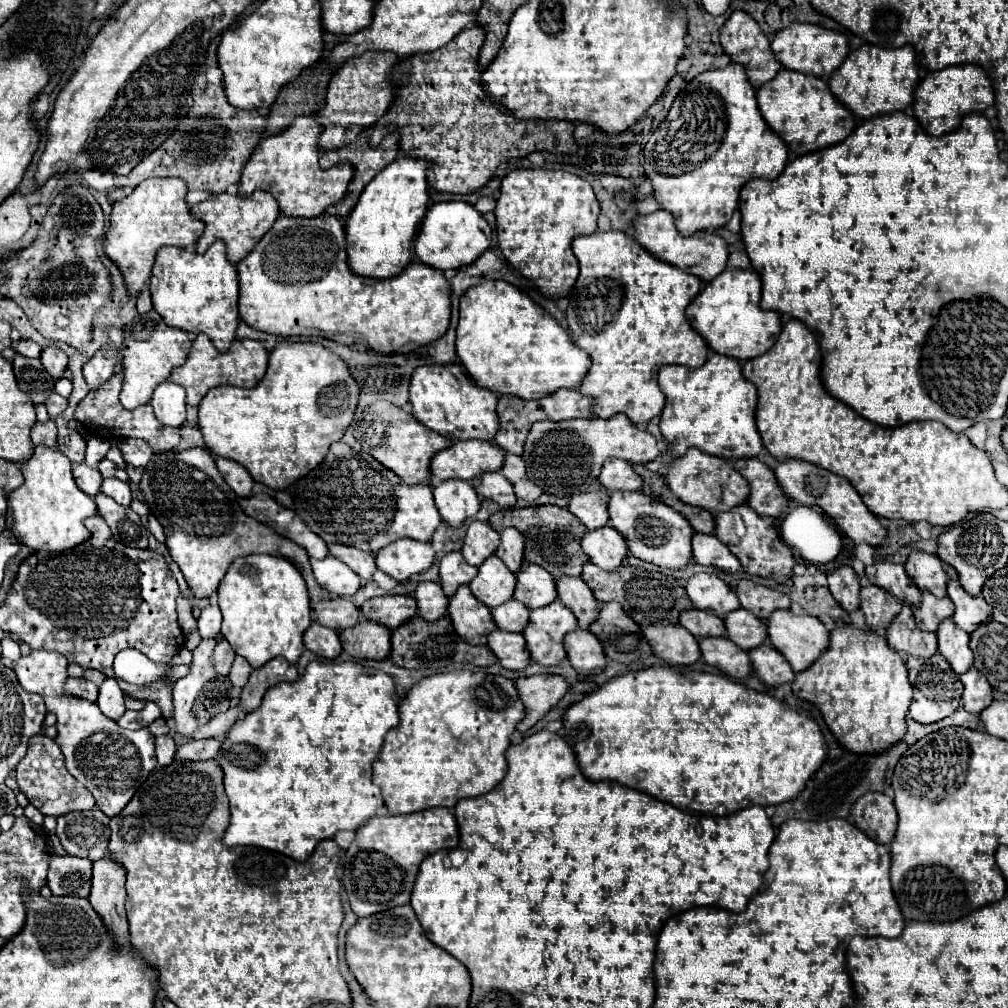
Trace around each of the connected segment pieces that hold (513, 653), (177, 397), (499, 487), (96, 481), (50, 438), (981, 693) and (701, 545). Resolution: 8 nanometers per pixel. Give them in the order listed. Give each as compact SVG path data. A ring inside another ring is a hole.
M495 630L491 632L487 646L495 652L501 666L509 670L523 670L531 662L523 634Z
M163 382L155 388L153 398L151 398L151 406L155 408L155 416L161 424L165 426L181 426L185 422L185 388L175 384L175 382Z
M487 472L483 476L477 476L475 480L471 480L471 486L475 488L475 492L503 508L513 508L515 506L515 492L511 482L501 474L501 472Z
M77 464L73 466L73 478L77 486L91 498L97 496L97 492L101 490L101 474L97 472L97 468L91 468L87 464Z
M53 420L47 422L37 422L31 430L31 440L33 444L45 444L49 448L57 446L57 428Z
M975 668L961 674L961 682L965 686L965 690L963 690L963 708L967 712L979 714L987 708L987 704L993 702L993 688L989 686L987 678L981 672L977 672Z
M695 534L693 536L693 556L697 564L715 566L725 572L741 570L739 560L729 552L729 548L717 540L715 534Z

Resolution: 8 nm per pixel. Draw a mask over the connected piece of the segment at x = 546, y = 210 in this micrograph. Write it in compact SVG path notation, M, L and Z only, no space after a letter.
M511 170L501 182L501 196L497 200L495 218L497 218L497 240L505 260L517 268L527 280L535 282L547 298L561 298L573 288L579 276L579 264L571 250L571 242L577 236L587 236L597 230L597 216L599 216L599 202L593 194L591 184L587 180L563 172L563 170Z

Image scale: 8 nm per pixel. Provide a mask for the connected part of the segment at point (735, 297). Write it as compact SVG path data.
M725 270L715 280L711 280L703 292L687 306L685 316L691 328L707 340L707 346L717 354L735 358L735 360L751 360L767 352L779 332L781 320L777 312L761 310L761 280L753 270Z

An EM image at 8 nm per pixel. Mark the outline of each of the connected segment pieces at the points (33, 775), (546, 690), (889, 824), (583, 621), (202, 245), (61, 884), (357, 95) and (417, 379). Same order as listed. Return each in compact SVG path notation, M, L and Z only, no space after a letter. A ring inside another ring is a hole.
M35 734L29 740L25 758L15 768L17 786L27 796L27 800L45 816L63 816L75 810L91 810L95 806L93 796L67 772L61 748L55 740L45 734Z
M529 676L515 680L517 694L525 706L525 718L517 724L519 732L533 728L569 690L563 676Z
M881 792L861 796L851 808L853 824L879 844L889 844L897 832L897 810L893 798Z
M559 578L557 580L559 600L571 608L575 618L579 620L579 628L589 628L591 622L599 616L601 604L595 600L593 592L581 578Z
M255 190L251 196L241 198L241 196L231 196L231 194L217 194L211 196L209 200L191 206L191 214L197 216L201 222L205 222L205 232L197 240L197 252L203 254L215 240L223 240L227 246L227 258L237 264L243 260L249 250L263 238L263 234L273 226L275 218L279 216L279 206L277 200L263 190Z
M51 856L47 884L55 896L89 896L91 888L91 860L79 860L75 856Z
M363 52L359 56L349 58L331 78L327 88L325 106L317 112L317 122L323 126L319 138L319 150L335 150L343 148L343 144L351 144L365 128L375 126L375 122L387 112L393 100L393 82L389 80L389 72L397 56L373 56L373 52Z
M433 364L415 368L409 384L409 402L413 406L413 416L423 426L451 440L493 440L499 430L495 412L497 394L475 386L465 370L457 370L457 364Z

